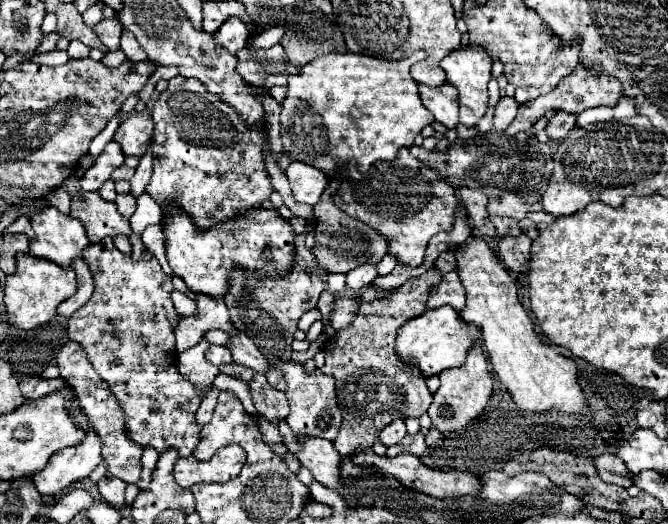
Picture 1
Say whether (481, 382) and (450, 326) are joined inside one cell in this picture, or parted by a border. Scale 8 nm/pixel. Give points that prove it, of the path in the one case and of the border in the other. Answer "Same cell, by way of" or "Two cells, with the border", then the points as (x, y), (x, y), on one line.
Two cells, with the border (438, 376), (446, 369), (453, 369), (463, 365), (466, 362), (468, 351), (472, 348), (472, 345), (480, 341)

